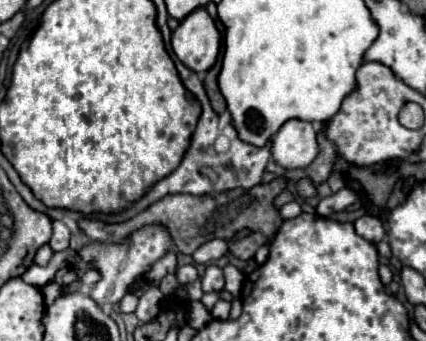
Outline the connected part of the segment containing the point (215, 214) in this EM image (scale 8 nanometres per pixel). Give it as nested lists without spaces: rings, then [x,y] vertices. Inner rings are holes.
[[[274,178],[268,184],[258,184],[250,190],[228,190],[228,192],[220,192],[220,194],[208,194],[208,196],[192,196],[192,194],[172,194],[172,196],[164,196],[162,200],[158,200],[156,204],[152,204],[148,210],[140,212],[136,218],[124,222],[124,224],[102,224],[98,220],[80,220],[78,226],[94,240],[102,242],[102,244],[120,244],[124,242],[130,234],[134,234],[136,230],[150,226],[150,224],[160,224],[164,228],[168,228],[170,238],[174,240],[176,248],[180,254],[192,254],[198,246],[202,246],[206,240],[212,238],[222,238],[228,242],[228,250],[240,258],[240,260],[250,260],[254,258],[254,248],[268,242],[268,238],[280,228],[280,224],[284,222],[278,208],[274,206],[274,198],[284,192],[288,188],[288,178]],[[242,228],[250,228],[252,230],[252,248],[250,242],[242,242],[240,246],[230,242],[232,236],[242,230]]]

